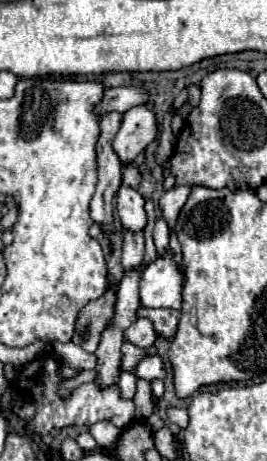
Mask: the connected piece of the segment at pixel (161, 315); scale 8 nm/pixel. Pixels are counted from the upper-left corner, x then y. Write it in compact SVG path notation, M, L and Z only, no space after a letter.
M140 308L136 312L136 316L140 318L148 318L154 324L154 330L158 336L164 338L172 338L176 334L176 326L178 326L178 310L168 310L168 308Z

